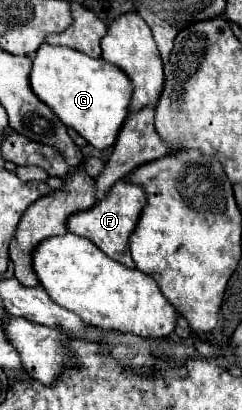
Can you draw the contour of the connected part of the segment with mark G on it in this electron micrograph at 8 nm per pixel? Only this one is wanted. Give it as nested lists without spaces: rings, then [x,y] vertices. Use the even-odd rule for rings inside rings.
[[[43,44],[37,50],[37,56],[33,60],[33,70],[31,70],[31,88],[37,94],[41,102],[45,102],[65,126],[71,126],[77,130],[91,146],[103,150],[115,144],[117,140],[117,130],[121,130],[127,114],[129,114],[129,98],[133,94],[133,86],[129,86],[129,80],[117,66],[111,66],[103,58],[89,58],[77,50],[63,48],[63,46],[51,46]]]

